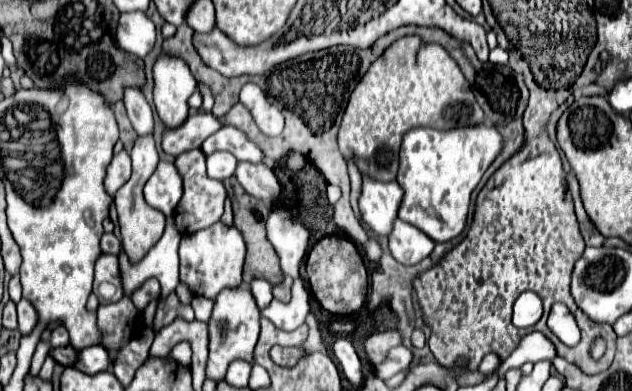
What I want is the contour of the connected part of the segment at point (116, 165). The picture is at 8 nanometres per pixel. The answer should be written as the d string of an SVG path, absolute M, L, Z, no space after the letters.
M120 150L118 154L114 154L114 158L108 166L108 174L106 174L106 190L110 190L113 198L118 188L130 178L130 174L132 174L130 154L126 150Z

